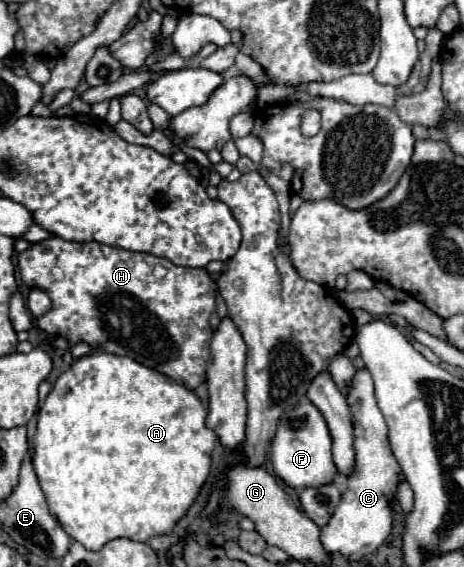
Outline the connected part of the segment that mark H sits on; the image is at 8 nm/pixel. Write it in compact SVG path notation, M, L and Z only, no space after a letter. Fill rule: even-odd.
M50 237L22 251L18 255L18 269L24 285L42 289L52 299L52 309L38 319L38 327L42 331L64 337L72 345L86 343L92 349L132 357L134 361L164 373L172 381L182 383L190 391L206 381L206 361L210 357L212 337L210 313L216 307L216 285L206 269L178 267L168 259L150 253L136 253L102 245L98 241L72 243L60 237ZM156 265L166 269L164 277L154 275Z

